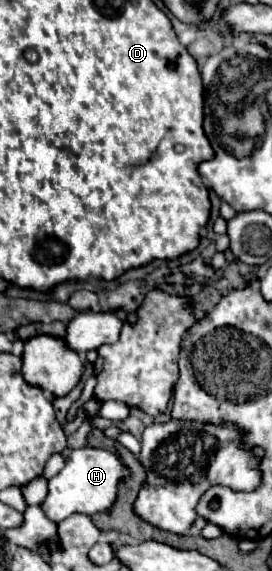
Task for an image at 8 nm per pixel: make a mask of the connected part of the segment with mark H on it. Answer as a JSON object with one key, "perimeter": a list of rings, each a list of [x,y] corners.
{"perimeter":[[[92,446],[72,450],[72,454],[66,458],[66,466],[48,480],[48,494],[40,504],[40,508],[56,524],[72,514],[92,516],[96,512],[106,512],[116,500],[118,482],[126,478],[126,474],[128,468],[108,450],[100,450]]]}

